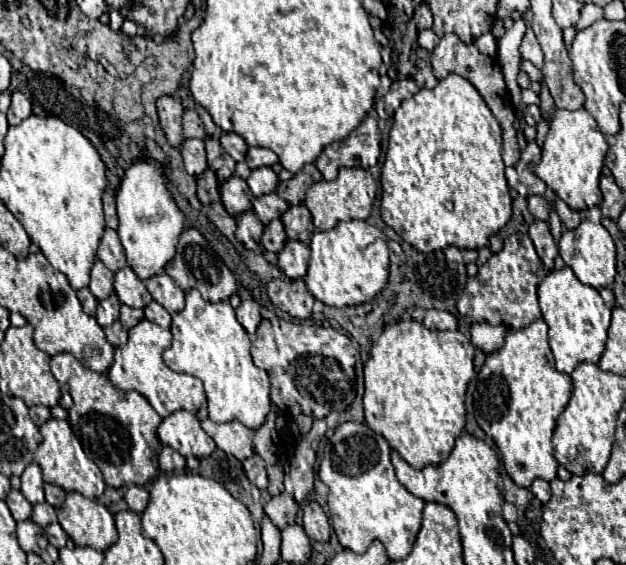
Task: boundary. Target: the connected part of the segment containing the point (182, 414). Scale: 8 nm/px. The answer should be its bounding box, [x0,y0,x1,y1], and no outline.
[158,410,216,458]

